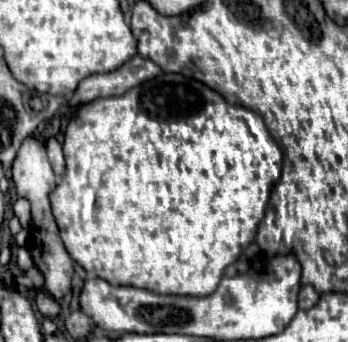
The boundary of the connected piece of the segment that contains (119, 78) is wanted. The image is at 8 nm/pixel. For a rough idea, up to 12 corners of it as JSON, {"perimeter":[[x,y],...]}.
{"perimeter":[[133,56],[113,72],[87,76],[67,104],[79,106],[159,76],[161,68]]}

